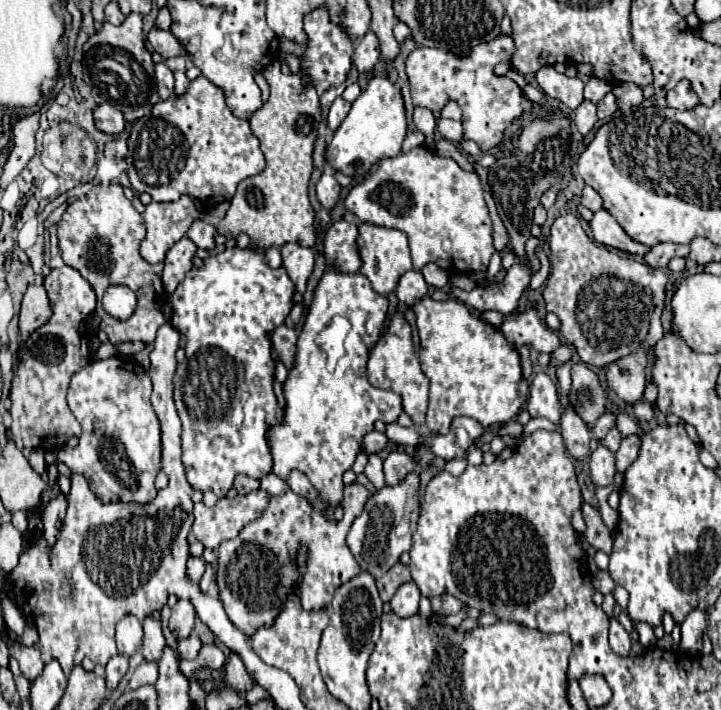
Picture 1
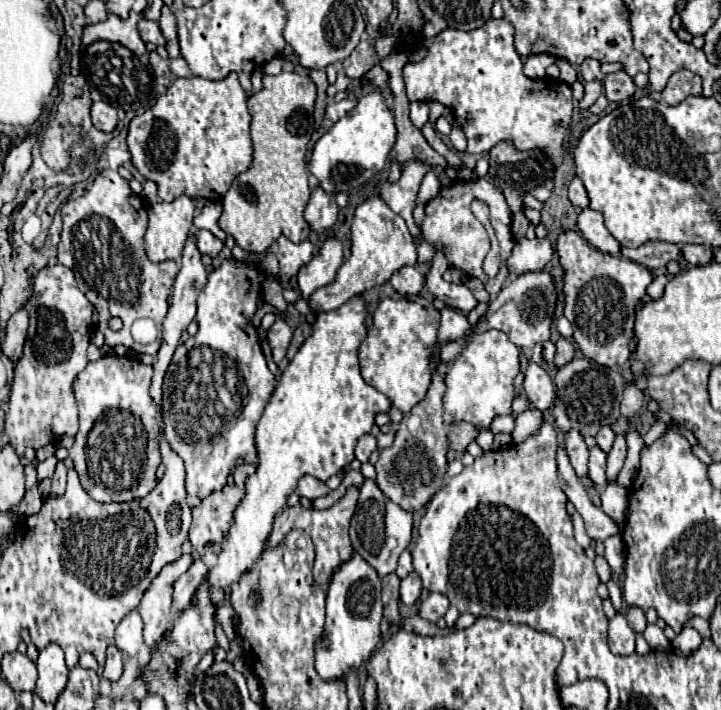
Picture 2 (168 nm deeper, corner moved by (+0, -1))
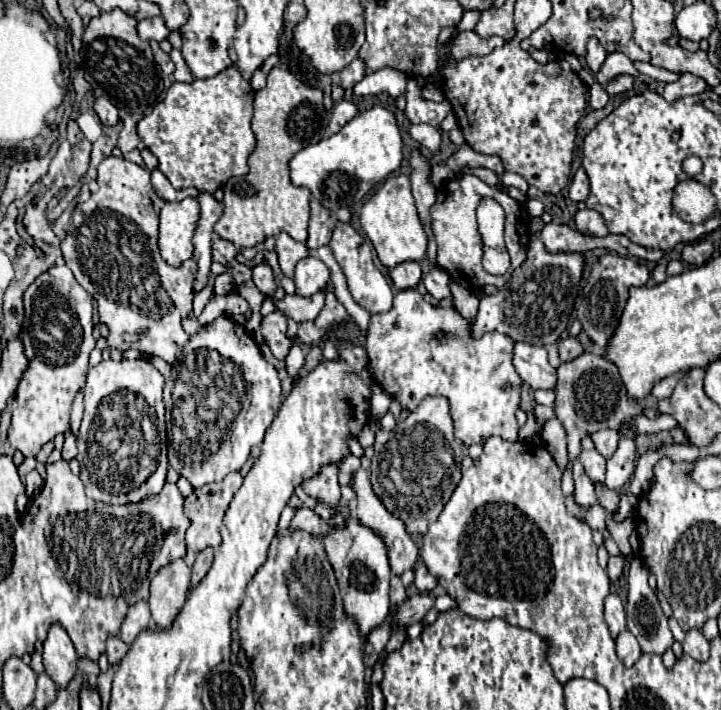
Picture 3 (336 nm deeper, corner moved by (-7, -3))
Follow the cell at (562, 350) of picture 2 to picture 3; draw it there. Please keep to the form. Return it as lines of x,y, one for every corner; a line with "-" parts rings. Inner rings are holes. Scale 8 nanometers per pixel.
566,337
566,339
560,339
558,341
558,349
560,349
560,359
566,363
566,361
574,361
578,355
584,353
580,341
576,337

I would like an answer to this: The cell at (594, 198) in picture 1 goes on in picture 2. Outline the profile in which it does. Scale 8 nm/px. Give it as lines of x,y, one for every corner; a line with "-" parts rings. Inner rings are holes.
573,177
571,185
569,185
569,201
571,201
573,205
581,207
581,209
589,207
587,191
585,191
585,187
583,187
583,183
581,183
581,179
579,179
579,177

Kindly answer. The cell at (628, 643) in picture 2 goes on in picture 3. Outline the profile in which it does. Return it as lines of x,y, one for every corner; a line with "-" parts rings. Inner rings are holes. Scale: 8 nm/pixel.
628,629
622,631
622,633
616,637
616,653
618,653
618,659
620,659
626,667
634,665
634,663
640,659
642,651
638,649
636,637
634,637

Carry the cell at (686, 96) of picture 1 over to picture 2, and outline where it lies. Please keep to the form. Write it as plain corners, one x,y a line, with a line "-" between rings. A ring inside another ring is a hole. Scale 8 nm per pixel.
677,71
671,75
671,79
667,81
667,87
663,89
663,101
667,105
675,105
681,103
683,99
691,97
691,95
699,95
701,93
701,79
699,75
691,73
691,71

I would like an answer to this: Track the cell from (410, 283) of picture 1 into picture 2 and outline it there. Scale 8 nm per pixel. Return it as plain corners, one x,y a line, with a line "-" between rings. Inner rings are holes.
401,267
399,271
393,273
393,277
389,279
389,283
393,285
393,289
403,295
403,297
415,297
419,295
419,291
425,285
425,277
415,269
415,267

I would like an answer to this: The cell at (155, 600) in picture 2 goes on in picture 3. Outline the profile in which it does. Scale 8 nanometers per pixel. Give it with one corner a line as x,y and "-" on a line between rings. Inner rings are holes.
184,559
172,561
150,583
150,613
158,629
170,629
170,621
178,615
190,591
190,567

